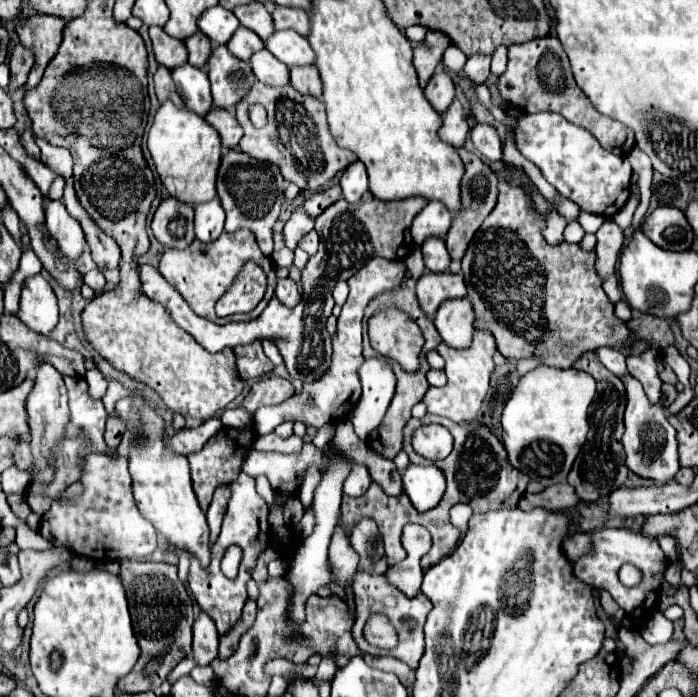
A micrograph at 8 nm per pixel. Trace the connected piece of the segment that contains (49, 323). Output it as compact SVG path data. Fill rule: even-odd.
M37 273L25 279L21 287L21 307L19 319L33 331L49 335L57 325L57 297L49 281Z

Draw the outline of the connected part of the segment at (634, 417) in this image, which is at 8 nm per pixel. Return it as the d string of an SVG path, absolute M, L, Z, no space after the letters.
M625 375L623 377L625 389L627 389L627 409L625 409L625 433L623 433L623 449L625 449L625 465L629 471L637 473L639 477L653 479L659 485L667 485L675 479L679 471L679 453L677 453L677 439L675 439L675 429L669 425L663 409L659 405L653 405L641 383Z

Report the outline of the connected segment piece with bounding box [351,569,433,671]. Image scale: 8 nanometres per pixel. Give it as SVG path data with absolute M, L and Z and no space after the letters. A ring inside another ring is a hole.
M365 569L355 571L355 575L351 579L351 591L353 591L353 601L357 605L357 619L353 625L353 639L355 639L357 647L363 653L369 653L375 657L395 657L395 659L407 663L415 671L419 665L419 659L423 657L423 651L425 651L423 625L433 607L431 601L427 599L427 595L419 595L419 601L409 599L403 593L399 593L399 589L393 587L385 575L377 575L377 573L365 571ZM371 613L387 613L387 617L391 617L391 623L395 625L395 629L399 629L399 645L395 649L375 649L375 647L367 645L367 641L363 641L363 625Z

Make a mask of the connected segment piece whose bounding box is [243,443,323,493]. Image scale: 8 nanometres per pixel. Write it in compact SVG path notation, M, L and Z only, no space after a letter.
M303 443L303 449L299 453L249 451L243 463L243 471L247 471L251 477L257 477L263 473L267 475L275 491L293 493L293 489L301 487L307 465L315 463L319 467L321 457L323 457L323 451L317 449L313 443Z

